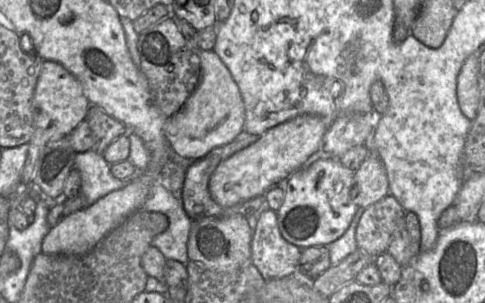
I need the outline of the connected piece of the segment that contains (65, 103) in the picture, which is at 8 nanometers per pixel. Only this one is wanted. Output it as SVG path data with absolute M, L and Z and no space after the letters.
M51 60L42 62L33 96L33 134L28 142L29 150L21 175L23 184L33 181L46 144L68 136L86 119L90 105L81 83L71 72L58 62Z

